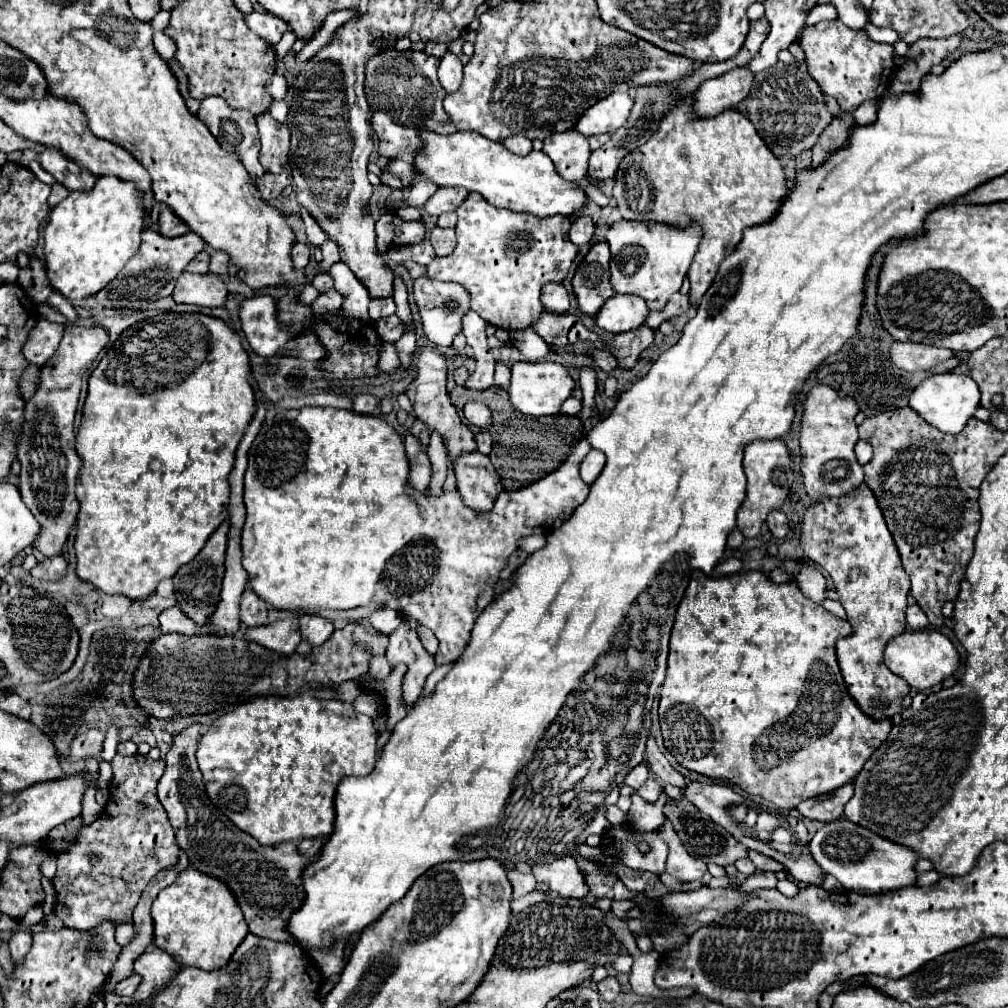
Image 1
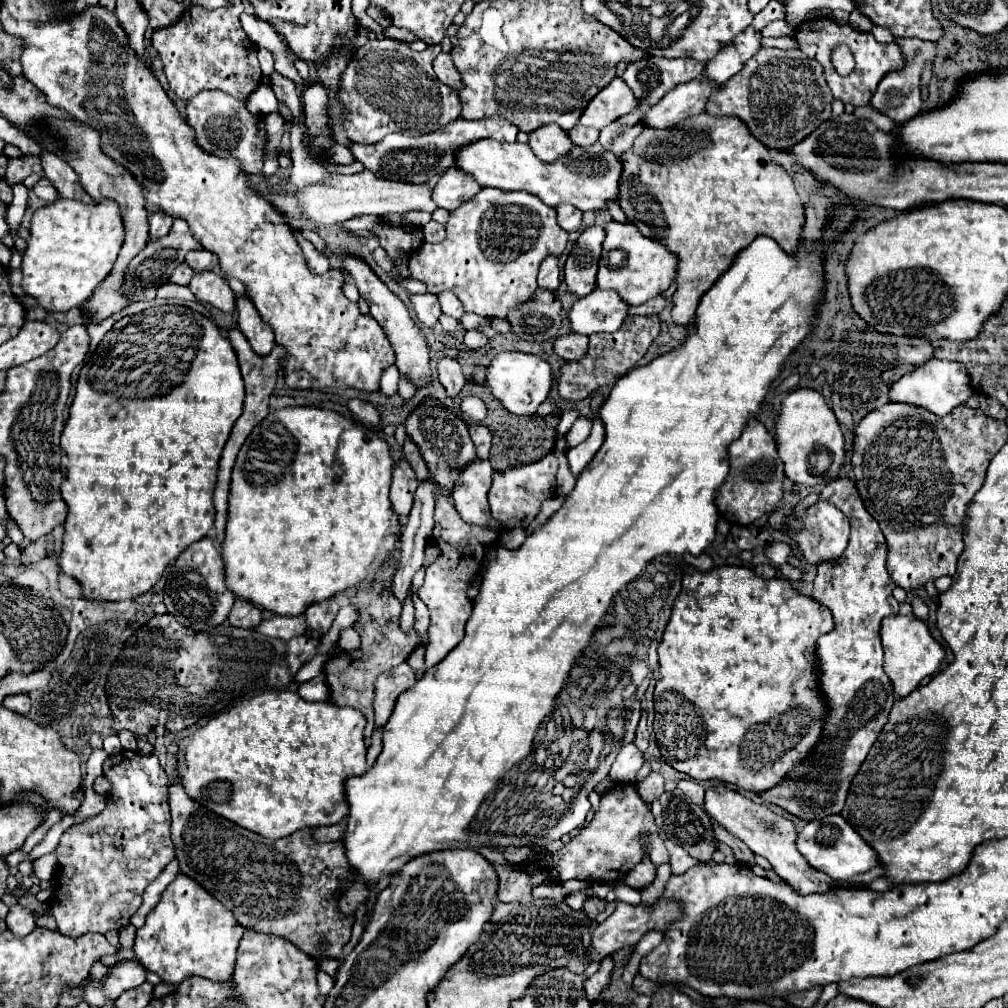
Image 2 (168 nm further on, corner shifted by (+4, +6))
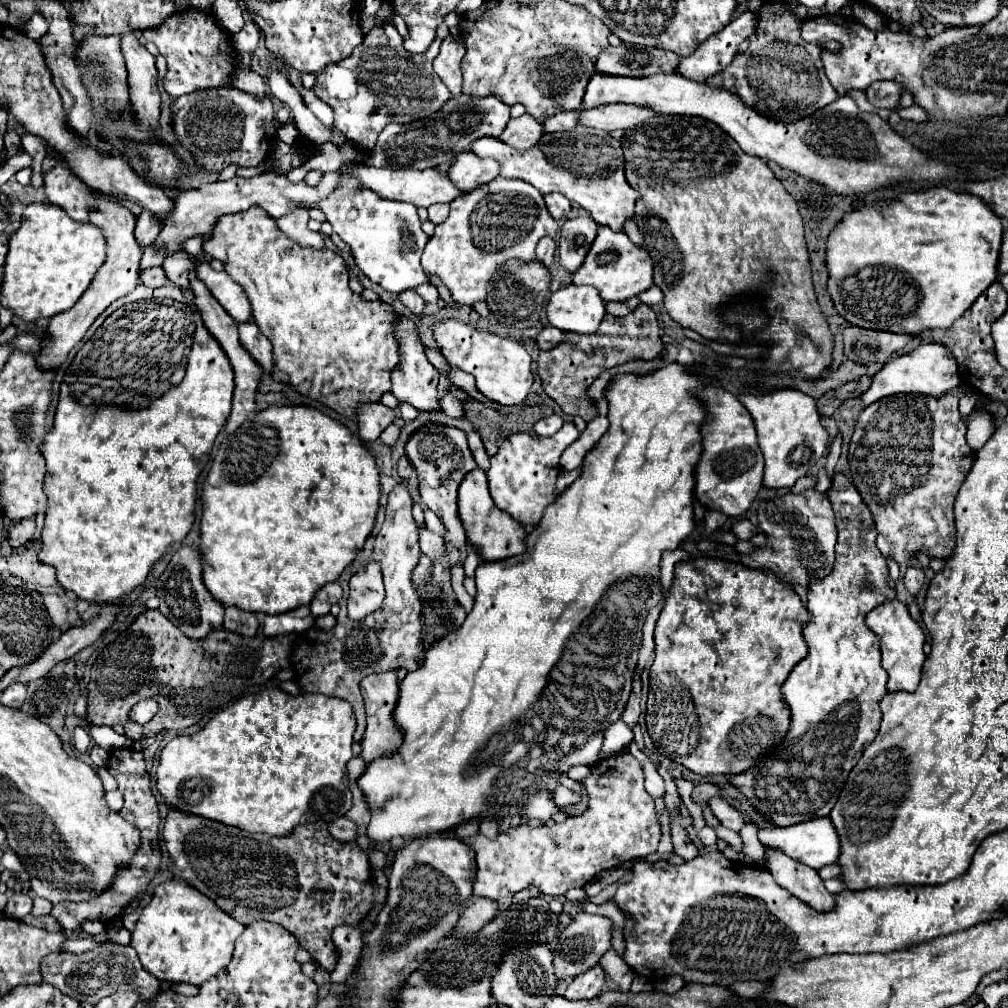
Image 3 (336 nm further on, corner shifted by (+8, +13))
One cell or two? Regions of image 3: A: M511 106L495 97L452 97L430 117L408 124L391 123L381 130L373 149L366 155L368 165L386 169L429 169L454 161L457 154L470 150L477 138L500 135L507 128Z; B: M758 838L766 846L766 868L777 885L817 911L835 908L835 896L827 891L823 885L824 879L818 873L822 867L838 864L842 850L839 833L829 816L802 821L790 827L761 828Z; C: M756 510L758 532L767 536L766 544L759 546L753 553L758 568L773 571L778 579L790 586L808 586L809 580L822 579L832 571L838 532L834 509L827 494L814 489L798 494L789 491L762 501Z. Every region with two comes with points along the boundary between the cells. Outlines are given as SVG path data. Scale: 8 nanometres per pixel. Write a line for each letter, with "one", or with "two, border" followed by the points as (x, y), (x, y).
A: one
B: two, border (766, 847), (779, 848), (794, 859), (817, 870)
C: one

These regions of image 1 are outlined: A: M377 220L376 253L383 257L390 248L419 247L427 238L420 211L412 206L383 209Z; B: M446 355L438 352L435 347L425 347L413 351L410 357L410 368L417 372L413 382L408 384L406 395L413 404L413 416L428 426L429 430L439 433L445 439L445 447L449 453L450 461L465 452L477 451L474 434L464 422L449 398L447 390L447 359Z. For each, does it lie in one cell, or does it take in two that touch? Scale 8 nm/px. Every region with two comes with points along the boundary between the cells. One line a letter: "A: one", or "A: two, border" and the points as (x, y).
A: two, border (395, 210), (402, 219), (407, 221), (421, 219)
B: one

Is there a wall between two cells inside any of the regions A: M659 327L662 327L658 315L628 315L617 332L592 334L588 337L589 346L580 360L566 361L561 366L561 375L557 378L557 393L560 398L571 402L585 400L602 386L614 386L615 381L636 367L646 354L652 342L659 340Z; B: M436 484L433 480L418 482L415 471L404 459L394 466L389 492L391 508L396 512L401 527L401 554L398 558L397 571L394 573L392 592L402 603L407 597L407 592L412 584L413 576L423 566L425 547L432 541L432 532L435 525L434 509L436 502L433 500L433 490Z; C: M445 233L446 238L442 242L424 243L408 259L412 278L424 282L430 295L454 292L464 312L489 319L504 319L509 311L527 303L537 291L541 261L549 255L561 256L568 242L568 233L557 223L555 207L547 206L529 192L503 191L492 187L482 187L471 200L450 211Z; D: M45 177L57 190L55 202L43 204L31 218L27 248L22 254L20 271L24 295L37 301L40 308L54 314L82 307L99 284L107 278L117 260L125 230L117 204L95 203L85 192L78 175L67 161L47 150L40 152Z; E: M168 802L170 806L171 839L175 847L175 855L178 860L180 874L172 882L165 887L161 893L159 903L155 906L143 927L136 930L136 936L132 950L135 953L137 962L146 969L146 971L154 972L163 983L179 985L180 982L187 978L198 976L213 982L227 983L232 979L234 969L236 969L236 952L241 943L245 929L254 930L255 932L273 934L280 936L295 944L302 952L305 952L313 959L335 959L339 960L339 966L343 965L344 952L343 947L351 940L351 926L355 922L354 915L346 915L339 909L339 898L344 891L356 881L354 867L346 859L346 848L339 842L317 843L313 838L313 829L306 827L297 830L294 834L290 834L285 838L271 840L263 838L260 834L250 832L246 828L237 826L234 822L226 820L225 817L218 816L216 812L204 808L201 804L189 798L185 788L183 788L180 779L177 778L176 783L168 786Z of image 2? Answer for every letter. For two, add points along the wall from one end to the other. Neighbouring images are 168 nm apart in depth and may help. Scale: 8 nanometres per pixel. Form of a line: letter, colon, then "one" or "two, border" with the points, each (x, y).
A: one
B: two, border (420, 483), (414, 491), (408, 516), (401, 526)
C: one
D: two, border (58, 198), (77, 199), (85, 203), (93, 201)
E: two, border (180, 874), (188, 875), (220, 901), (234, 915), (236, 921), (244, 929)

